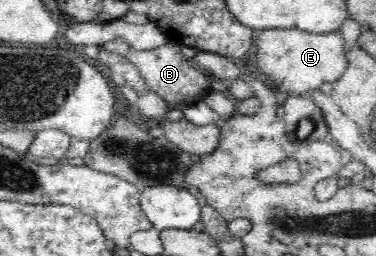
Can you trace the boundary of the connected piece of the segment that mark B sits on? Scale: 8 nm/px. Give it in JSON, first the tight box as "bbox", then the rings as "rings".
{"bbox":[98,39,211,109],"rings":[[[168,39],[163,46],[153,50],[135,50],[123,41],[115,40],[105,42],[98,46],[99,51],[117,54],[128,59],[145,77],[151,91],[162,97],[171,109],[181,109],[189,103],[195,103],[211,92],[210,77],[207,72],[200,70],[193,64],[192,59],[187,59],[182,54],[182,45]]]}

